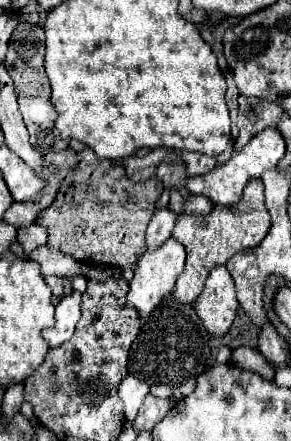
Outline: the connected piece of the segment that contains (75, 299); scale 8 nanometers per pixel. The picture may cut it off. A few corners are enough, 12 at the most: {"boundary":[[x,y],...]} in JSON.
{"boundary":[[81,294],[65,296],[55,310],[55,326],[43,338],[55,348],[67,342],[81,316]]}

